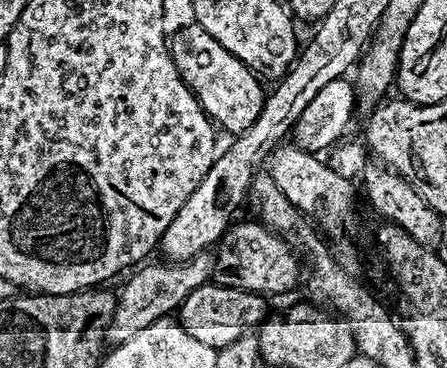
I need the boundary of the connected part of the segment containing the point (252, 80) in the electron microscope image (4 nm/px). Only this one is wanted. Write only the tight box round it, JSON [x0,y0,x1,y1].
[170,24,266,136]

